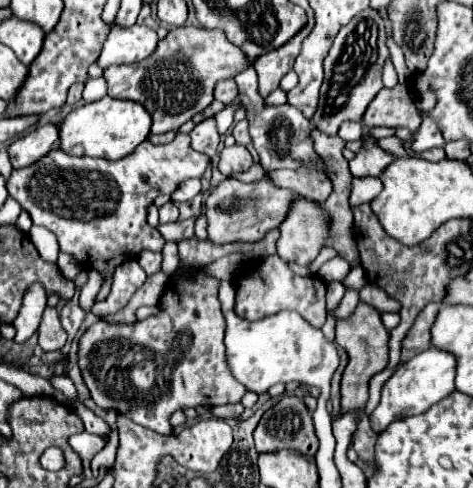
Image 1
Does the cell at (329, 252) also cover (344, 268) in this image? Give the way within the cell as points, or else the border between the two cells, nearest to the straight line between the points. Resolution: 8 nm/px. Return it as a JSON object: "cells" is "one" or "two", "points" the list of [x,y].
{"cells":"two","points":[[315,274],[321,268],[321,265],[324,265],[327,261],[330,261],[331,259],[334,259],[336,256],[338,256]]}

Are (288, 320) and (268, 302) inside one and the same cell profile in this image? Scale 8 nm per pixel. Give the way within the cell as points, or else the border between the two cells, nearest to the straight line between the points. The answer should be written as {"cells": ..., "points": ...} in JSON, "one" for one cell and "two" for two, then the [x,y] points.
{"cells":"two","points":[[234,283],[236,286],[235,313],[237,315],[249,321],[258,321],[280,312],[291,310],[302,315],[313,327],[322,328]]}

